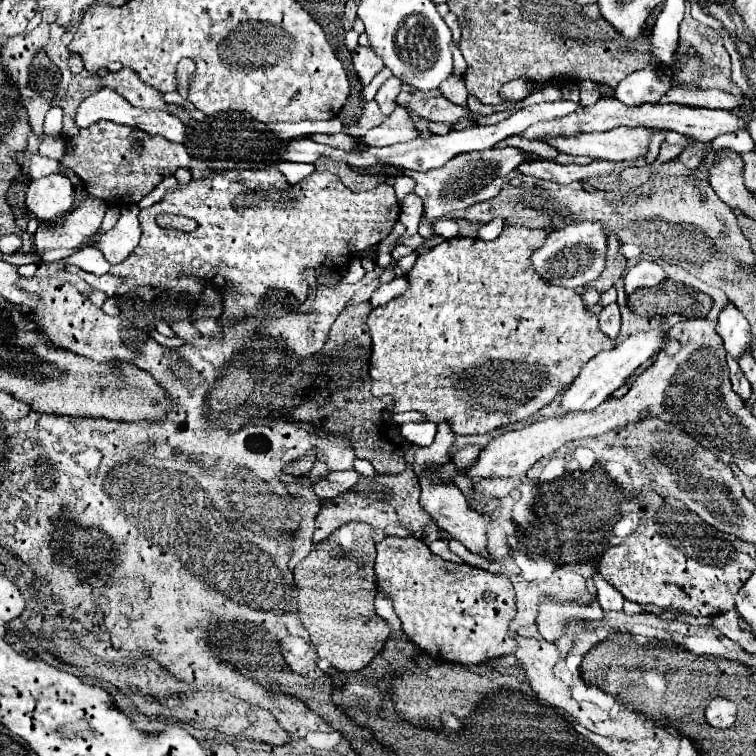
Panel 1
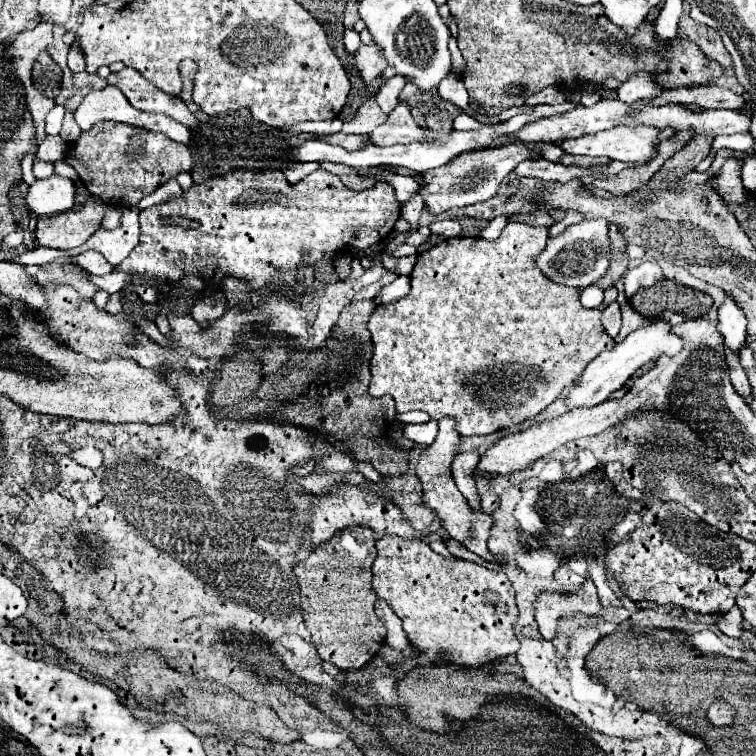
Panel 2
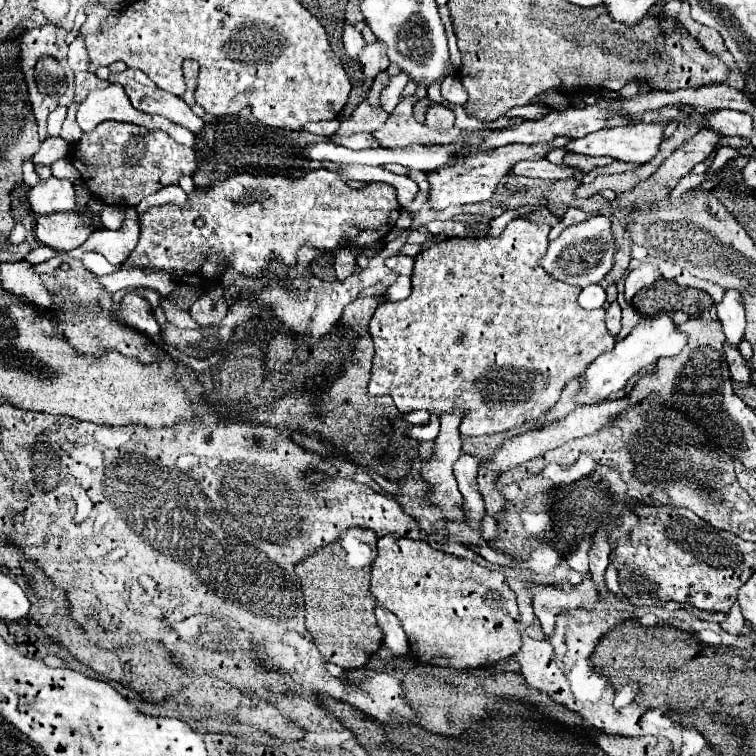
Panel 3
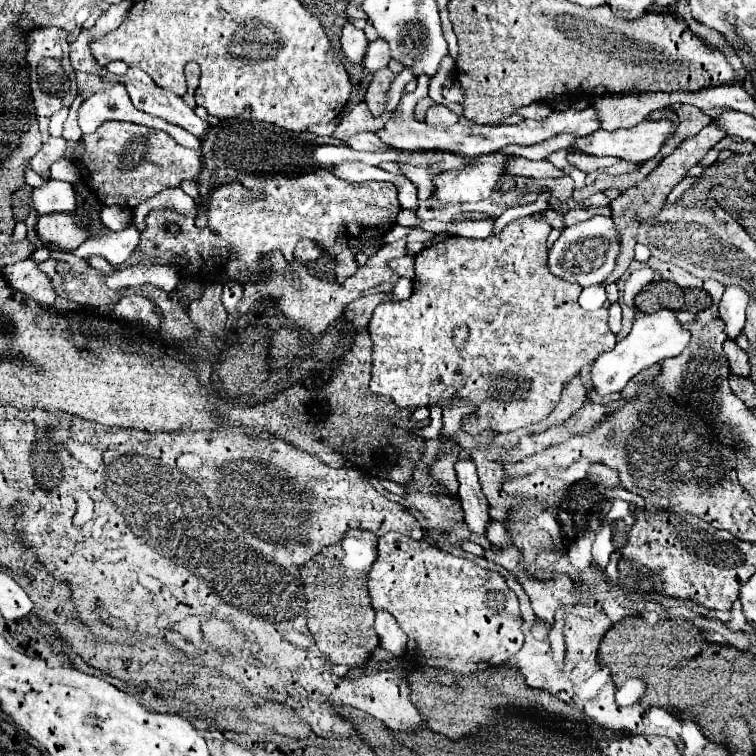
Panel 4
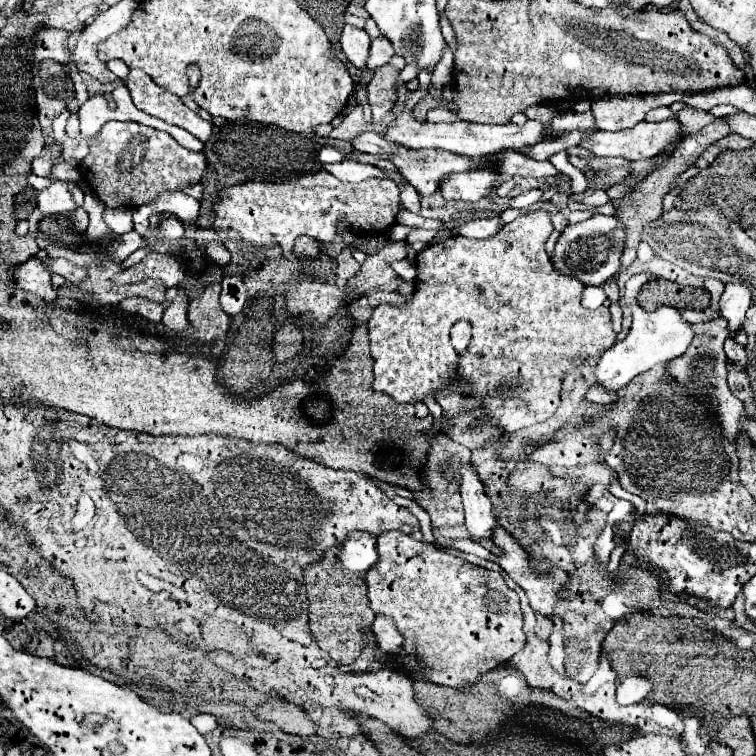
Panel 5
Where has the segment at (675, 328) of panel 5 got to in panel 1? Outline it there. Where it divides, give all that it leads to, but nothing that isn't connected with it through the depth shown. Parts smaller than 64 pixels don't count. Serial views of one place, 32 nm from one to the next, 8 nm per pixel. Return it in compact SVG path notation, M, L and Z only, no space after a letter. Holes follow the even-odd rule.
M662 326L652 328L648 332L636 332L630 338L626 338L622 344L614 346L614 350L608 352L600 352L598 356L594 356L580 372L580 376L570 384L570 388L566 390L566 394L562 396L562 408L564 412L574 412L574 410L594 410L598 404L602 404L606 398L612 396L614 390L618 390L628 376L634 374L634 370L638 366L642 366L644 362L648 362L650 358L658 356L658 352L678 352L680 350L680 342L672 340L666 330L662 330Z

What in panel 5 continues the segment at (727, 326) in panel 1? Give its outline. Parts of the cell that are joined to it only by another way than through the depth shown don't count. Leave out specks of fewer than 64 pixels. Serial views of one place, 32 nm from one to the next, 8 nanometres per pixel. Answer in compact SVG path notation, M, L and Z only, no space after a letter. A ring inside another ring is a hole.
M726 284L724 294L720 298L720 314L728 320L730 334L734 336L736 330L742 326L746 312L752 301L752 292L744 284Z

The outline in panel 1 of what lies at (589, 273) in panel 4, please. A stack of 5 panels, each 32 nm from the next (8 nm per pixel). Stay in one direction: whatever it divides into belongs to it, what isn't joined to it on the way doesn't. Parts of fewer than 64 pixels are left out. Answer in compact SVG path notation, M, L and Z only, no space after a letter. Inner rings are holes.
M600 222L570 224L558 232L548 234L544 246L532 254L532 266L550 284L566 288L584 288L588 282L594 282L604 272L606 250L608 250L608 238Z

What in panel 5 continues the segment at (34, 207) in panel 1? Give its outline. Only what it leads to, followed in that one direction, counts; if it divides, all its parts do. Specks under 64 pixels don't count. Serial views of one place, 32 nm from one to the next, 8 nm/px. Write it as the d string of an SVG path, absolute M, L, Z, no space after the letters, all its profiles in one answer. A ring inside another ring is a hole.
M52 182L44 192L36 192L36 202L44 214L62 214L76 208L64 182Z

